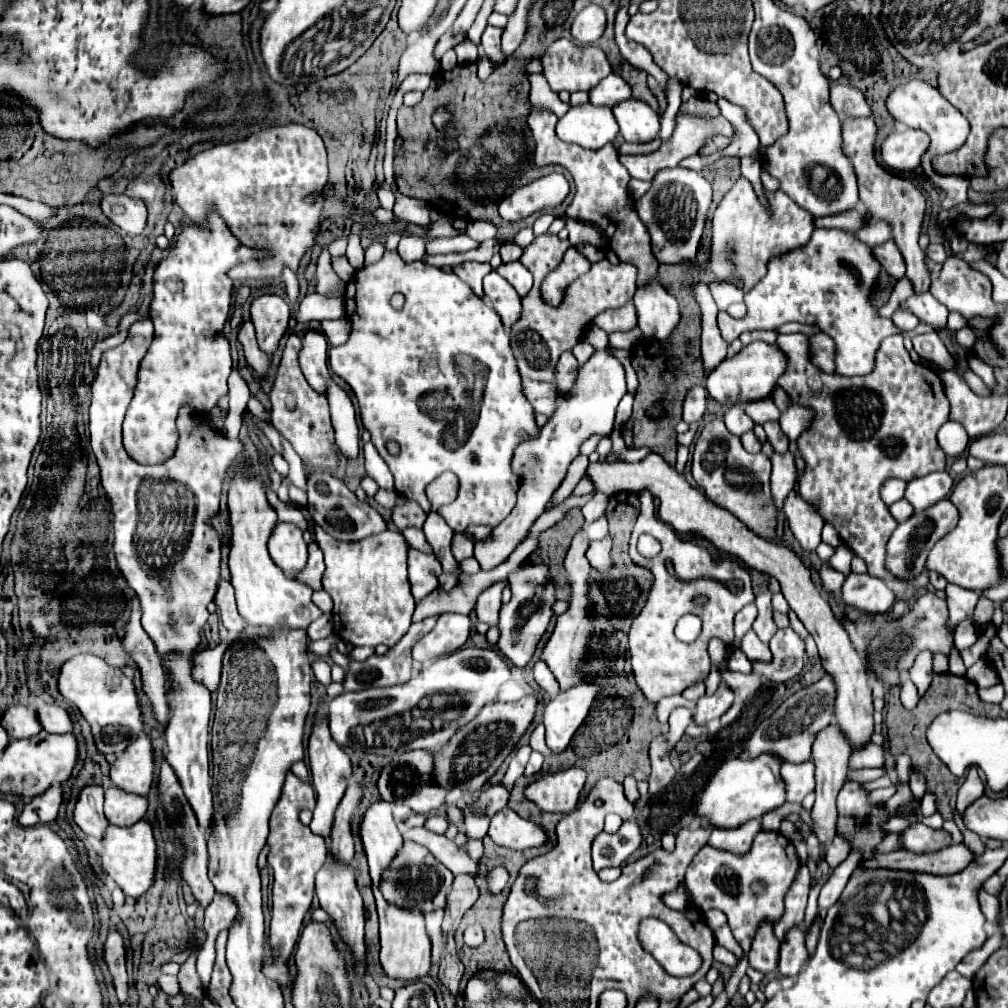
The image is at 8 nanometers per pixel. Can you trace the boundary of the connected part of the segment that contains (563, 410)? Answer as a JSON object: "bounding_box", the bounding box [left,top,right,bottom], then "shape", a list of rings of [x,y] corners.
{"bounding_box":[474,350,626,571],"shape":[[[598,350],[578,370],[574,386],[562,394],[566,396],[560,396],[556,400],[556,410],[548,418],[548,422],[538,430],[538,438],[530,438],[528,442],[522,442],[514,450],[512,470],[520,476],[518,502],[508,518],[492,530],[494,540],[476,542],[474,546],[474,558],[484,571],[492,570],[498,564],[502,564],[508,558],[508,554],[518,546],[518,542],[526,536],[532,522],[544,512],[544,504],[550,500],[552,492],[562,484],[570,462],[580,454],[580,446],[594,434],[608,436],[612,432],[616,406],[626,394],[624,368],[606,350]]]}

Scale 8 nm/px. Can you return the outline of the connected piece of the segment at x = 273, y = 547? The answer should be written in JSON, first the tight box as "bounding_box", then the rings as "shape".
{"bounding_box":[268,522,306,576],"shape":[[[276,522],[276,530],[268,540],[268,550],[272,560],[290,576],[306,566],[306,542],[302,538],[302,530],[294,524]]]}

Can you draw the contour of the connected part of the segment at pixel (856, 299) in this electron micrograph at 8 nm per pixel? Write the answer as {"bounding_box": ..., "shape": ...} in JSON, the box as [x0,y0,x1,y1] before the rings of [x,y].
{"bounding_box":[718,228,904,376],"shape":[[[824,228],[814,230],[808,244],[796,250],[788,250],[788,254],[780,254],[780,258],[772,258],[768,262],[766,276],[744,296],[748,314],[736,320],[726,312],[718,312],[718,328],[722,332],[722,338],[726,342],[732,342],[746,330],[774,330],[776,326],[788,322],[810,324],[834,340],[834,364],[838,374],[844,376],[868,374],[872,372],[872,366],[876,366],[876,350],[880,348],[882,340],[904,332],[890,318],[882,318],[878,314],[878,308],[872,304],[872,294],[876,290],[878,274],[880,274],[880,264],[874,260],[872,250],[866,244],[858,242],[854,234],[844,230],[824,230]]]}

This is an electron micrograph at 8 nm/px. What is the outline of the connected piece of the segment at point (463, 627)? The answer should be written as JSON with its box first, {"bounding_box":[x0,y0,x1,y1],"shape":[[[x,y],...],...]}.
{"bounding_box":[412,614,471,662],"shape":[[[442,614],[436,626],[416,642],[412,648],[412,658],[418,662],[434,660],[438,656],[450,654],[466,644],[471,632],[471,621],[462,614]]]}

